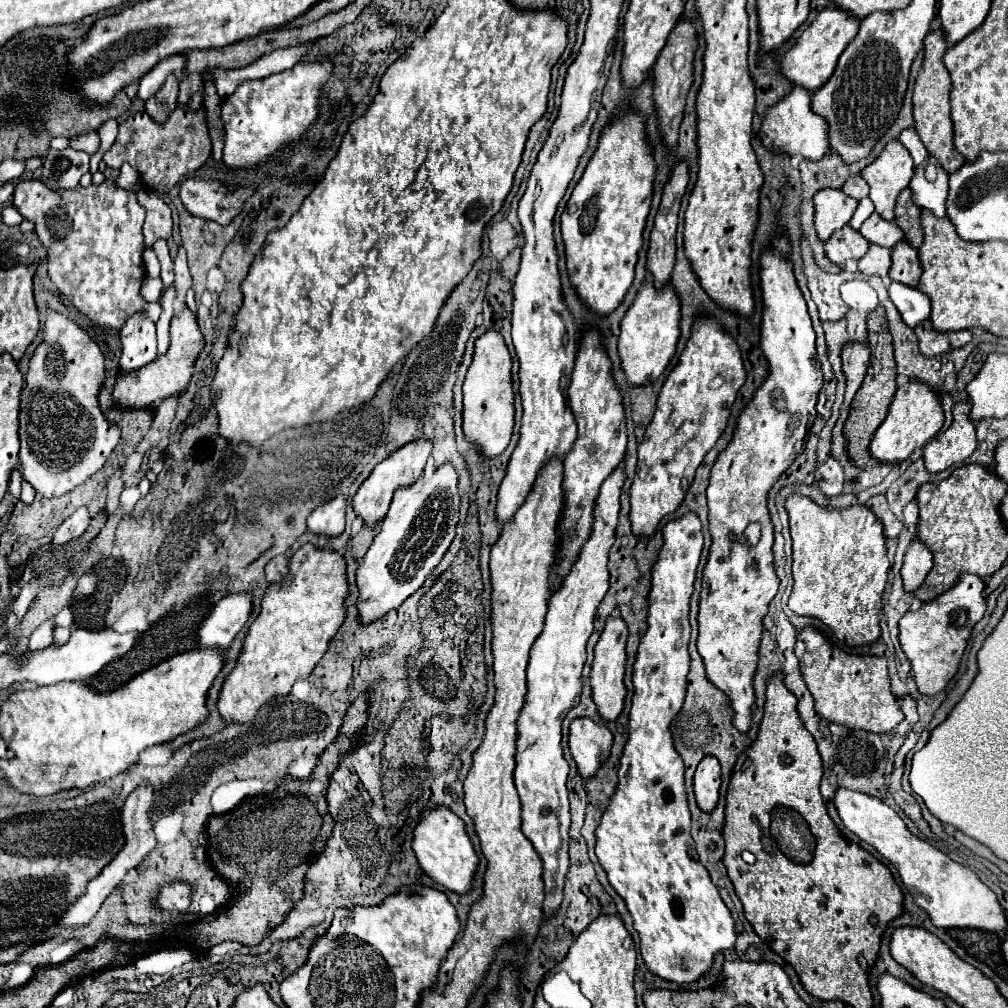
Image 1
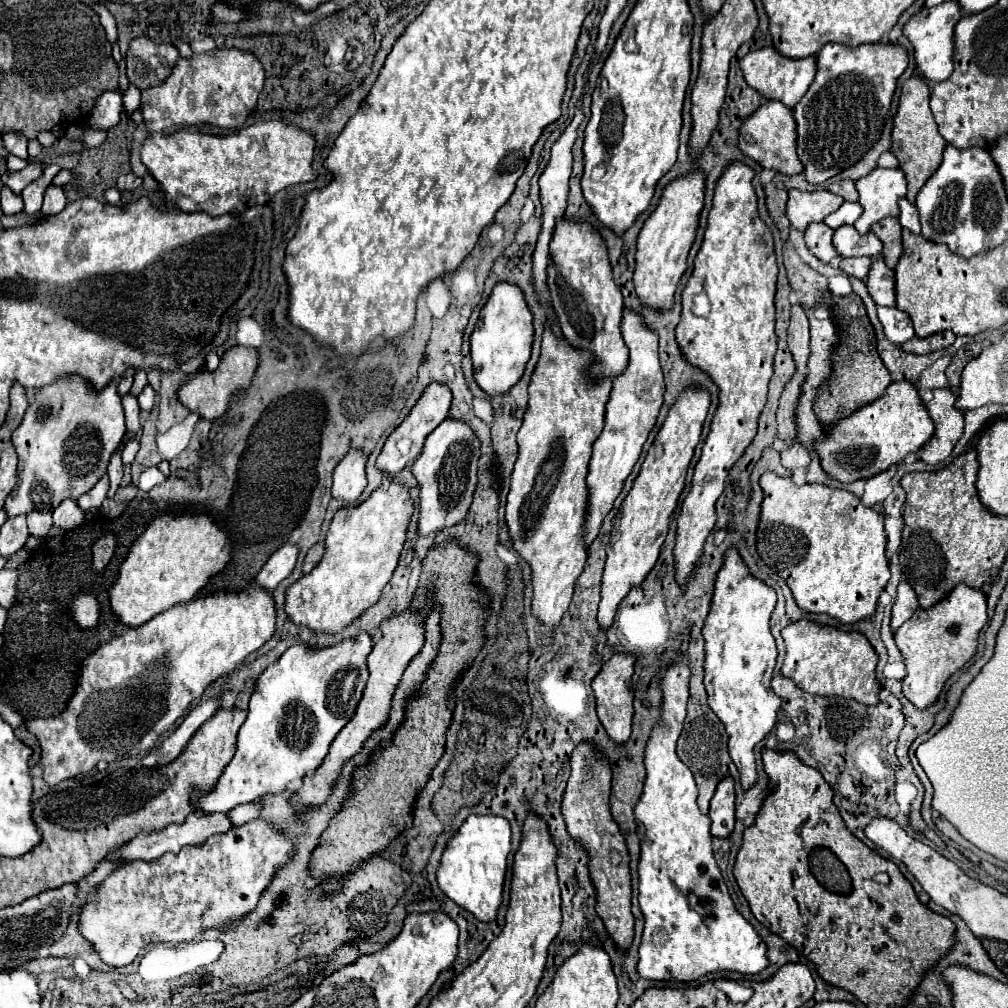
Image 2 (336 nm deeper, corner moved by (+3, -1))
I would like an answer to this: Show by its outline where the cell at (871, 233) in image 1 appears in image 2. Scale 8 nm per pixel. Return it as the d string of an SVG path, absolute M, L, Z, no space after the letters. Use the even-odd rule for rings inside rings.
M840 226L834 232L832 244L842 258L848 256L880 256L880 238L874 232L858 234L854 226Z

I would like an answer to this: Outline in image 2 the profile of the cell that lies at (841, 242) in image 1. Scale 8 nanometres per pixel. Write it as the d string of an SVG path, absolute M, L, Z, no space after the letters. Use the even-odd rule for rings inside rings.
M814 222L806 228L806 244L810 252L820 258L822 262L836 262L836 248L832 248L832 228L824 222Z

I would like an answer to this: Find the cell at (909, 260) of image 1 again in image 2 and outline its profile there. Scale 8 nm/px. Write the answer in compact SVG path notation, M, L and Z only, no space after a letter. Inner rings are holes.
M876 256L872 262L866 278L866 288L876 306L896 306L894 272L884 264L884 260L880 260L880 256Z

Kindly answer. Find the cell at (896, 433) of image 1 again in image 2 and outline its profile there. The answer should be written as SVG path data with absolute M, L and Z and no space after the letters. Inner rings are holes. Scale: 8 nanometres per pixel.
M908 380L890 382L884 396L860 406L850 416L838 420L830 432L816 440L816 452L824 472L844 484L872 478L892 464L902 462L910 452L918 452L934 434L934 422L918 390Z

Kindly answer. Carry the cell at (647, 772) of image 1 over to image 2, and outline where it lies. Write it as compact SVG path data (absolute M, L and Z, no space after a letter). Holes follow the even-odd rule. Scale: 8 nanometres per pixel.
M680 656L676 666L670 666L662 672L662 716L654 734L646 746L646 784L640 802L634 808L640 836L640 908L644 914L644 934L640 944L638 974L648 980L674 980L674 982L692 982L704 974L712 972L740 972L740 974L758 974L768 966L766 942L758 936L752 924L738 914L734 902L728 894L728 886L720 874L716 858L712 854L712 834L710 818L700 814L696 804L696 782L688 766L684 766L676 756L676 740L682 732L682 722L686 716L688 702L688 658Z

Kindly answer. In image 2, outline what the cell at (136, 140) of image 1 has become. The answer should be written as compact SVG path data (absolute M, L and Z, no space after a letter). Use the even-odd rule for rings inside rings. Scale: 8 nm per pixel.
M218 48L208 54L192 54L192 58L180 56L172 68L172 74L164 82L142 92L140 110L144 114L144 124L150 134L162 132L174 126L194 126L202 122L208 122L212 126L220 126L226 130L238 130L256 108L256 100L262 88L264 88L264 68L252 52L244 52L238 48Z

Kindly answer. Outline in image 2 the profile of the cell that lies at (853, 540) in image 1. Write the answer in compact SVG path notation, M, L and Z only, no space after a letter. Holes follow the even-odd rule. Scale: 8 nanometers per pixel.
M764 472L760 476L760 488L764 490L764 500L762 500L762 512L760 512L760 520L758 520L758 530L756 530L756 550L760 554L760 558L772 568L774 564L784 562L784 580L788 584L788 588L792 588L792 594L798 602L798 606L806 612L826 612L832 618L838 618L840 622L858 622L862 618L868 618L876 612L876 602L880 592L884 590L888 578L890 578L890 570L888 570L888 558L884 554L886 550L886 532L884 532L884 514L878 514L876 510L868 508L862 504L862 500L858 496L854 496L848 490L830 488L824 484L794 484L790 476L778 476L774 472Z

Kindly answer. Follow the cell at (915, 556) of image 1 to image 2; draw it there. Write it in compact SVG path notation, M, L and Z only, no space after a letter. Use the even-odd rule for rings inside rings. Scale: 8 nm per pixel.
M900 582L898 596L896 596L896 602L892 606L892 622L890 622L892 632L896 632L916 610L918 610L918 598L916 598L912 586L906 582Z

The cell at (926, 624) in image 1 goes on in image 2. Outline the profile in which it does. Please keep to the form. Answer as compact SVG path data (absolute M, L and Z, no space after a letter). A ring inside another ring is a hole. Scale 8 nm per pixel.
M960 584L940 604L930 610L916 610L914 616L896 630L894 640L906 662L902 692L916 708L934 704L944 688L944 682L976 654L978 632L986 622L986 596L980 590Z

